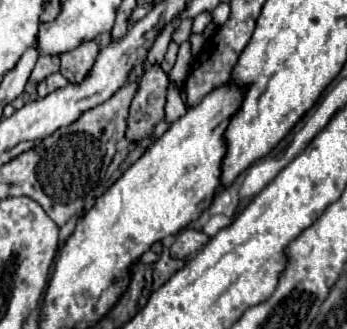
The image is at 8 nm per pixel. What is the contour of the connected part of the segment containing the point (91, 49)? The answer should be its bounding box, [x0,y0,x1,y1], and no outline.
[61,40,99,84]

